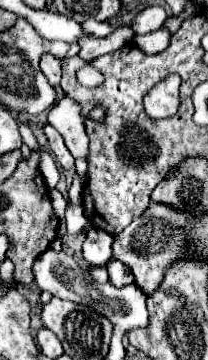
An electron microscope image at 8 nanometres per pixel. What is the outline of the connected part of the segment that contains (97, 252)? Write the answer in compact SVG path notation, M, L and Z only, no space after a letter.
M91 226L85 238L85 244L83 244L83 258L93 266L105 266L113 258L111 244L113 244L111 234Z

